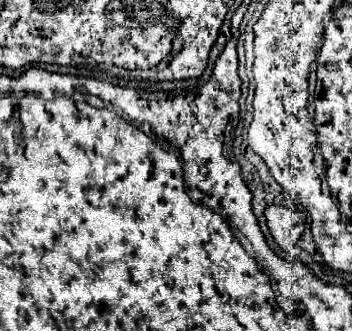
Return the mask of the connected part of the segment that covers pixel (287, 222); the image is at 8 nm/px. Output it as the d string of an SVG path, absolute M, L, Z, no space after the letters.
M273 204L273 206L267 206L265 218L267 218L267 228L269 228L273 240L281 248L293 250L305 230L305 212L289 210L285 206Z

